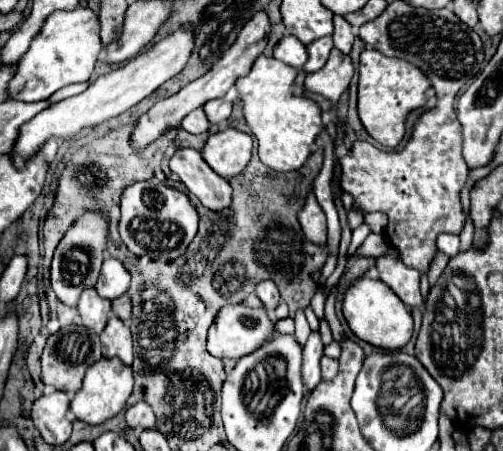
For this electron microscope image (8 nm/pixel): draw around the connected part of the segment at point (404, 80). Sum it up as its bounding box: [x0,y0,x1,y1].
[357,47,429,147]

